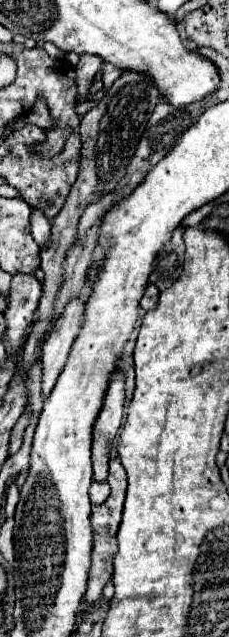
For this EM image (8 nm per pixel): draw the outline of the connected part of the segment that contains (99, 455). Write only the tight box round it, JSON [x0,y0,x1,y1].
[92,370,124,482]

